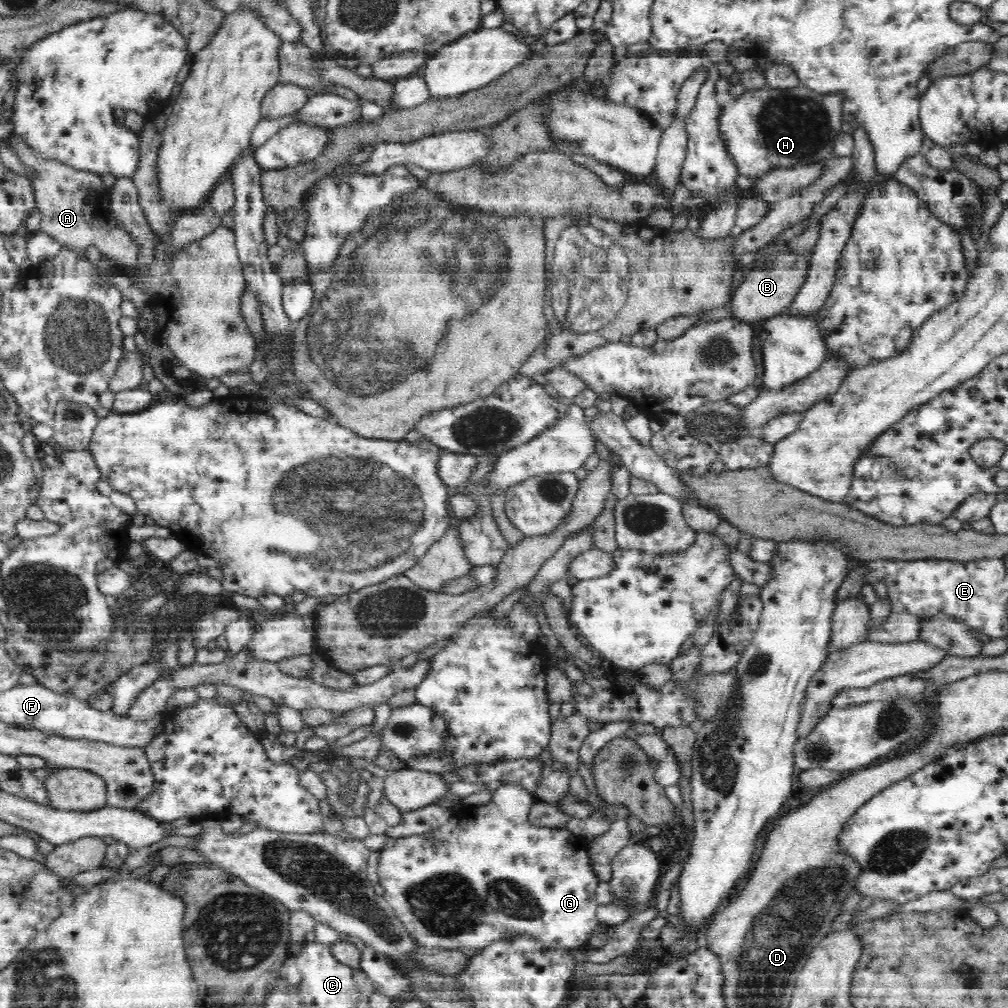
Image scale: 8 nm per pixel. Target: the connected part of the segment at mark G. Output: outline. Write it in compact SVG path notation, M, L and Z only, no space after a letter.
M502 784L495 791L492 801L489 804L476 806L470 816L457 815L454 812L448 822L436 831L426 832L420 836L402 836L400 839L393 840L381 851L378 860L378 886L384 888L382 895L385 902L392 907L393 914L403 924L404 931L411 936L416 947L445 950L460 948L460 946L484 948L503 937L522 934L536 936L536 939L540 940L540 944L544 944L546 947L587 947L592 931L600 924L596 918L596 907L599 904L595 899L599 879L593 872L589 861L588 841L584 837L574 835L566 828L532 825L528 821L527 814L534 801L534 797L524 787L517 784Z

